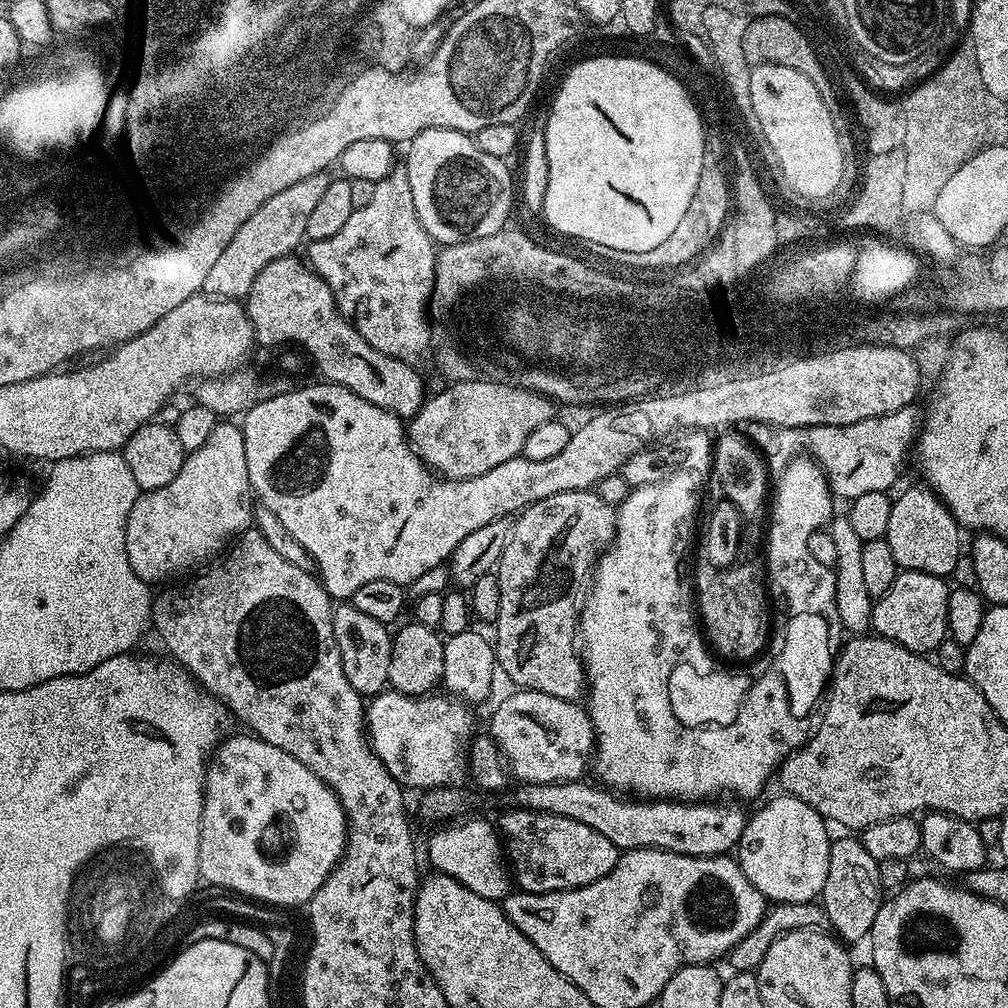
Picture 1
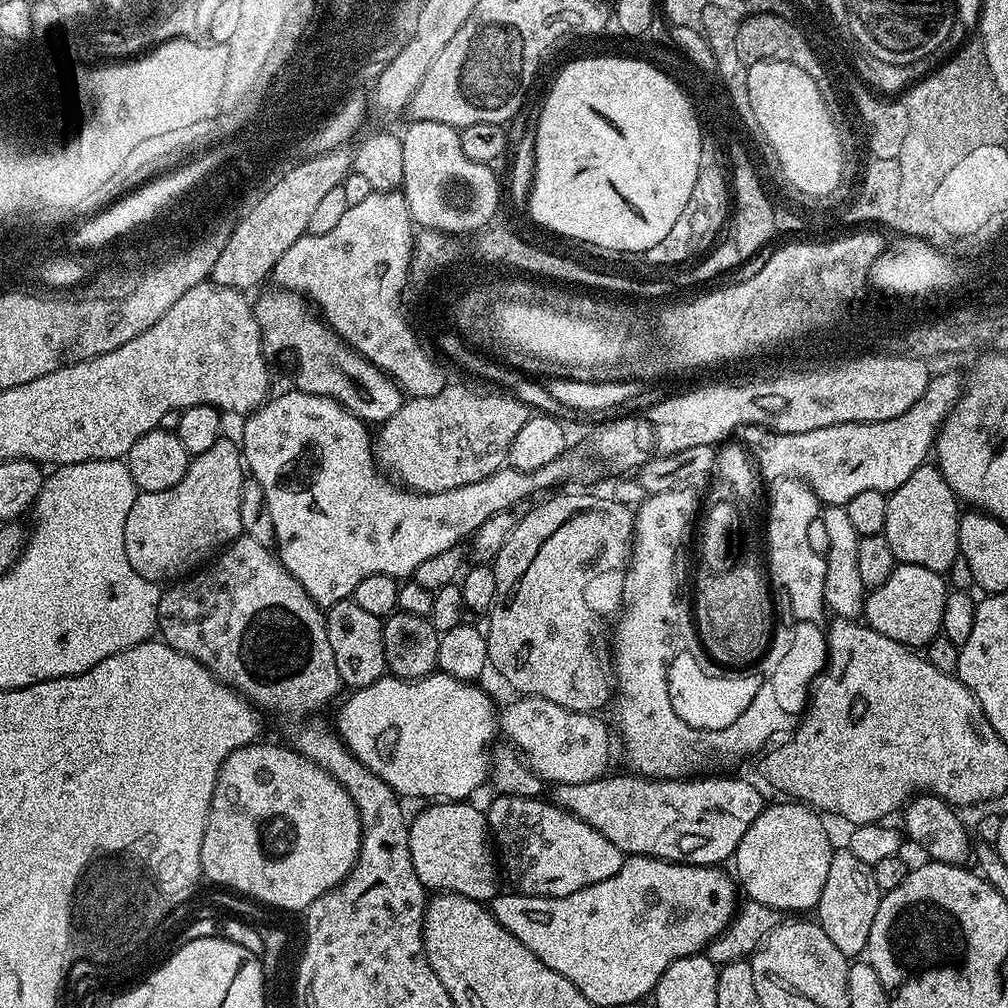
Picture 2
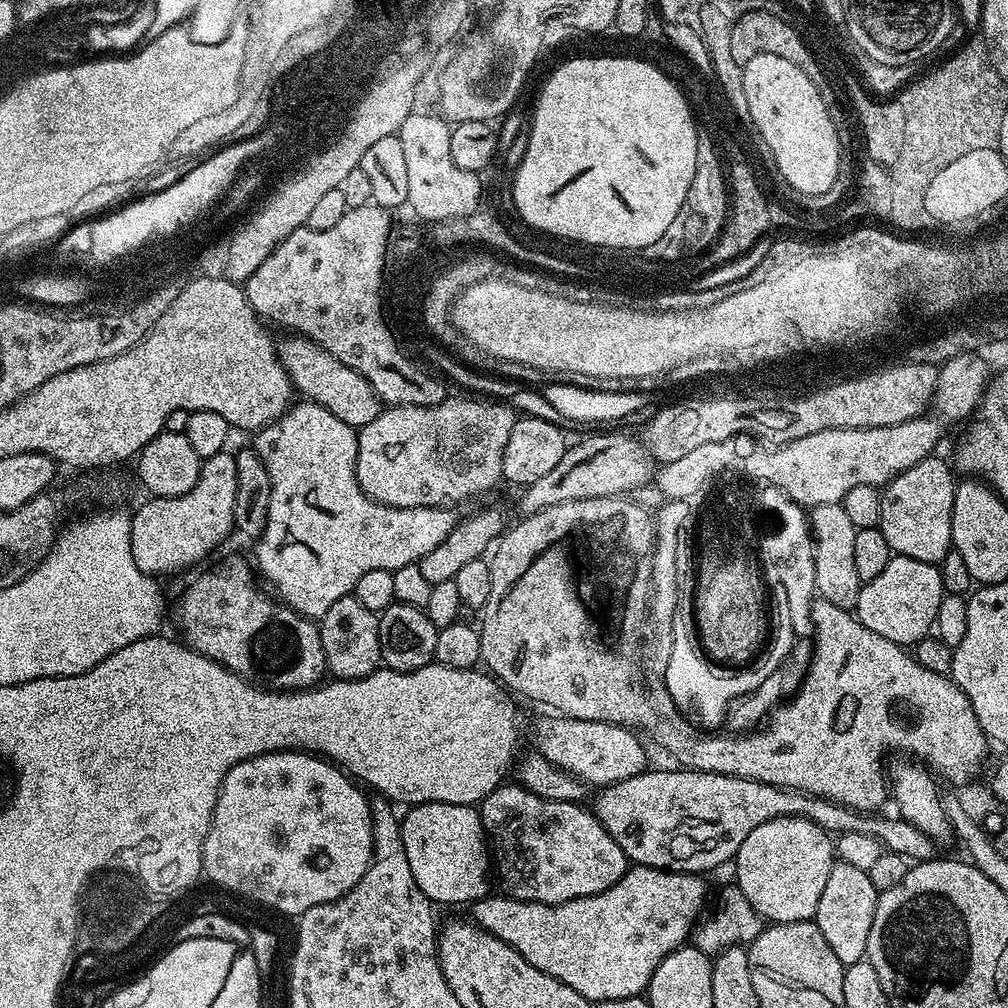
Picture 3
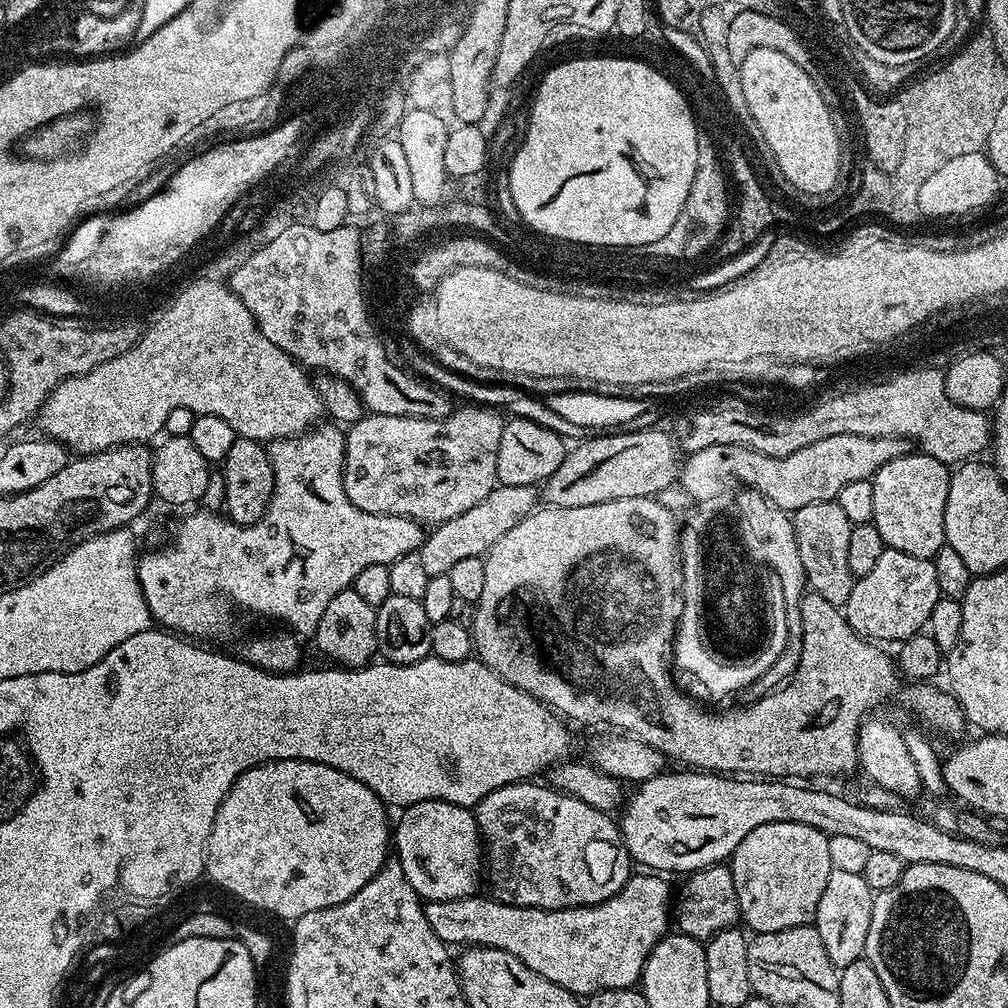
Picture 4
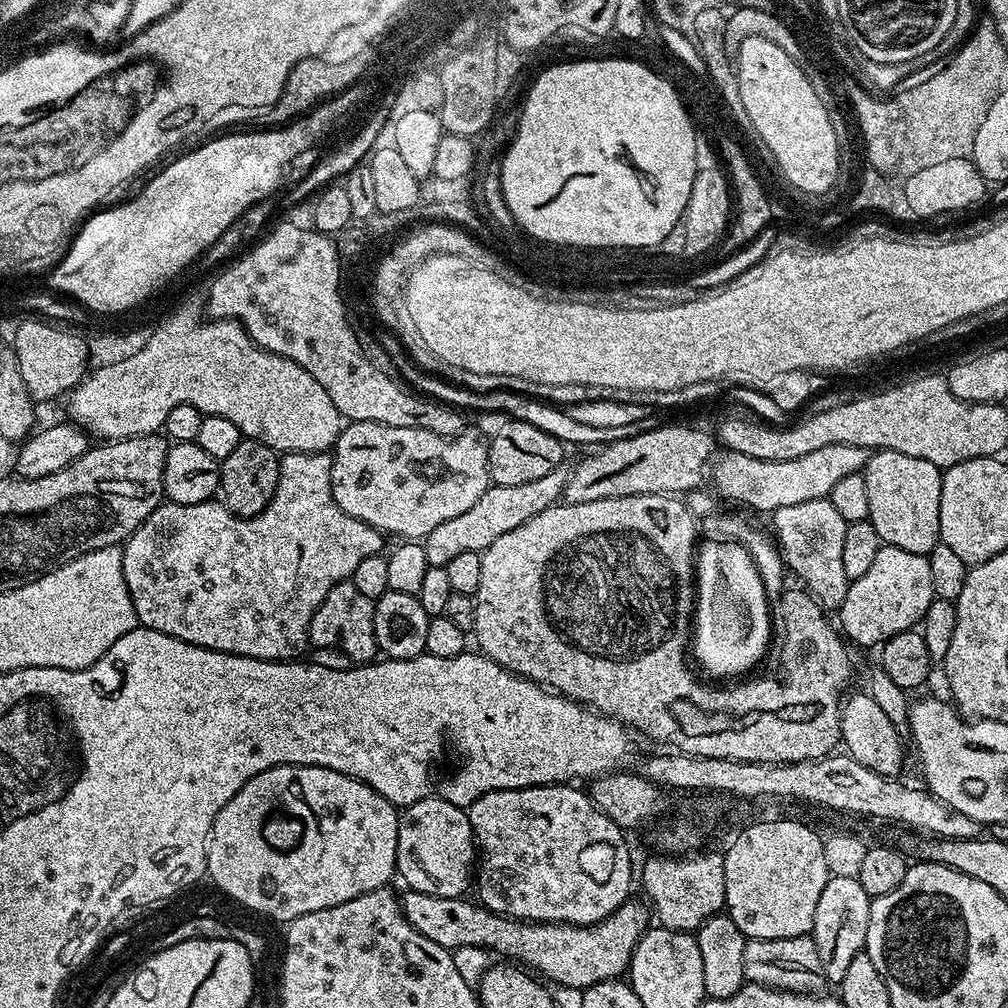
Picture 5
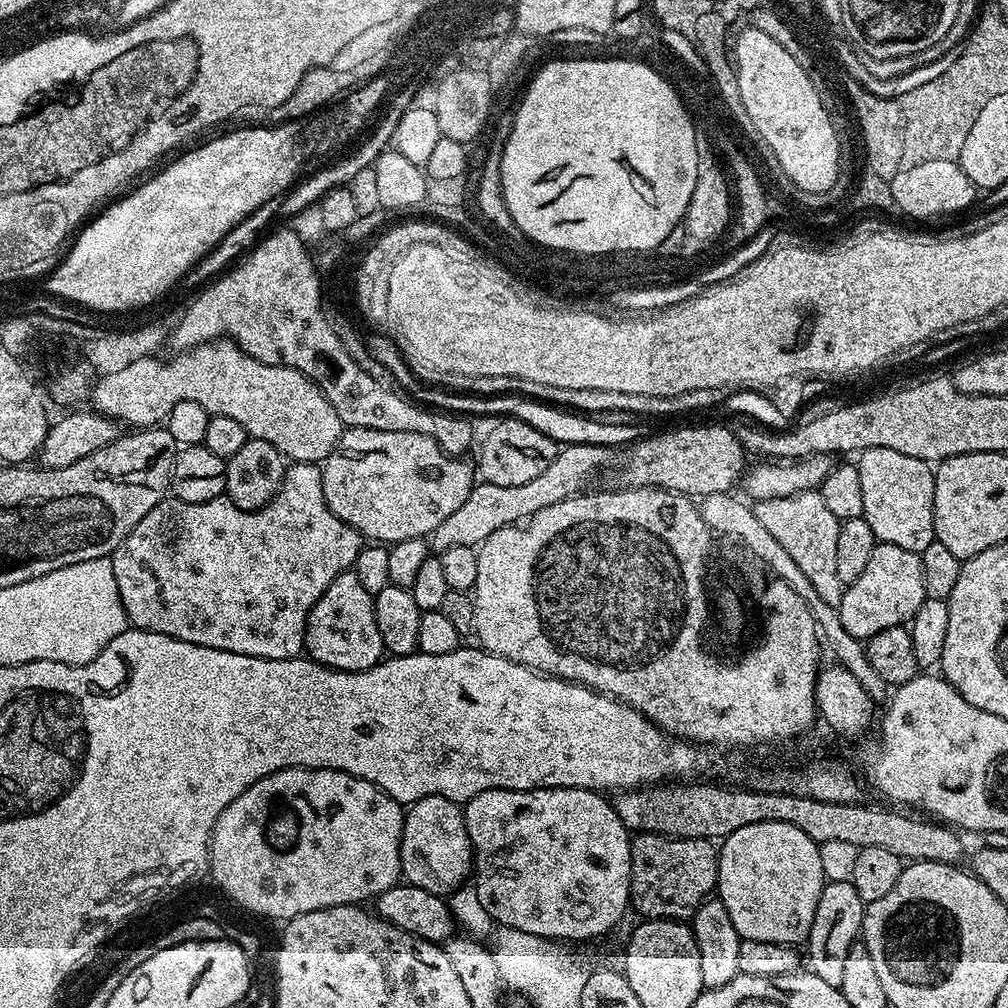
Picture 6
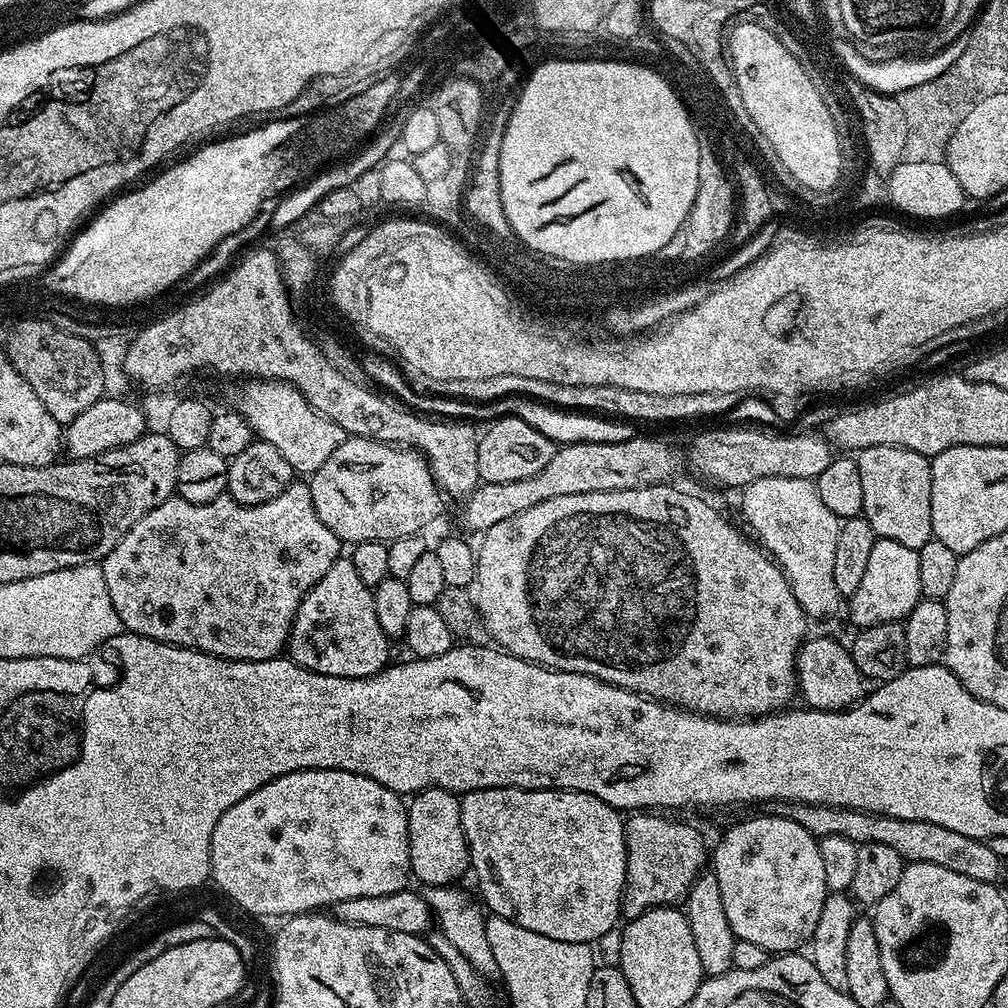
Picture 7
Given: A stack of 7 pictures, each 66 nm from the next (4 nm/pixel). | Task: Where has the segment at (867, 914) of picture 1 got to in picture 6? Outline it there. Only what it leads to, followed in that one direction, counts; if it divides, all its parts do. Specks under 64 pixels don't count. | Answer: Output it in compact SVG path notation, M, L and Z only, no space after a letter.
M830 880L825 883L818 898L818 910L814 910L814 926L810 926L810 934L806 941L807 967L815 976L822 978L822 982L827 982L835 988L842 986L846 954L850 954L850 946L858 943L862 936L865 907L862 898L858 898L858 890L854 890L851 880Z

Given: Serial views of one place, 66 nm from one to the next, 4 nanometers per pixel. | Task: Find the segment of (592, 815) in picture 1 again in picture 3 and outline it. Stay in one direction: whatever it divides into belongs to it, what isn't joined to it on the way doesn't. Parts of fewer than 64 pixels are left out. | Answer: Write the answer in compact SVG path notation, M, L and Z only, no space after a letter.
M645 770L642 774L634 774L634 778L626 778L622 782L603 785L596 796L594 811L598 822L622 846L629 861L633 865L645 868L665 868L667 872L687 872L689 874L708 874L711 868L720 868L731 861L736 851L746 842L746 834L750 830L758 830L762 822L770 822L783 816L804 816L829 834L857 832L870 834L878 838L890 852L907 856L909 861L919 862L931 860L937 855L938 845L931 840L918 826L912 826L895 815L869 814L855 812L853 808L842 806L833 800L821 796L809 796L803 792L793 792L790 788L775 788L761 780L747 780L737 776L727 776L717 772L693 772L691 770L675 770L676 772L652 772Z

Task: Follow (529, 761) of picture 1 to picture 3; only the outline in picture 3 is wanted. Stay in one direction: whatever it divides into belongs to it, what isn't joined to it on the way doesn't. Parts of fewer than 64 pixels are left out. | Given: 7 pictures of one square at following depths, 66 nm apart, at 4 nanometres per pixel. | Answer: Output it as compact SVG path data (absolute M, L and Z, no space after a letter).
M552 719L556 720L540 720L537 722L535 747L554 766L566 770L572 776L577 776L579 780L590 786L622 782L626 778L634 778L634 774L642 774L649 767L648 752L644 749L643 742L636 737L639 735L631 728L625 728L622 724L590 722L589 720Z

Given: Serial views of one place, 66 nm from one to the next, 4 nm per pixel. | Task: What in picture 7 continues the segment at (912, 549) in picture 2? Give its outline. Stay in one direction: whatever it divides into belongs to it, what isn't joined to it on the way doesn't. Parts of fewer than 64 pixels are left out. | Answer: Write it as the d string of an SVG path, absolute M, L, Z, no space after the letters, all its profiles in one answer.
M870 446L859 449L856 460L862 474L862 513L877 537L890 542L902 542L919 550L933 539L930 522L931 459L914 450L898 446Z

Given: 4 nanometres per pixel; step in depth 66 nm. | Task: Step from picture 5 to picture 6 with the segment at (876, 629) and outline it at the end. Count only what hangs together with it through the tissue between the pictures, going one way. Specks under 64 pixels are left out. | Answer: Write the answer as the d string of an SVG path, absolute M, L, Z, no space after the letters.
M877 543L858 582L845 587L844 597L838 605L841 624L854 639L866 642L874 634L890 630L890 626L907 625L926 597L921 553L902 550L902 546Z

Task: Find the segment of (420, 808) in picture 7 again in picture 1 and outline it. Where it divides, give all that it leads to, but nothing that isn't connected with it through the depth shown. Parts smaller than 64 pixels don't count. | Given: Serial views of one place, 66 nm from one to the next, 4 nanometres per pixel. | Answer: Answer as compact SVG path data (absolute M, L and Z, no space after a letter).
M468 819L437 827L440 829L428 840L428 860L435 871L462 882L466 890L474 890L474 894L482 894L482 898L503 901L510 891L510 868L497 825L493 821L491 824L488 820Z

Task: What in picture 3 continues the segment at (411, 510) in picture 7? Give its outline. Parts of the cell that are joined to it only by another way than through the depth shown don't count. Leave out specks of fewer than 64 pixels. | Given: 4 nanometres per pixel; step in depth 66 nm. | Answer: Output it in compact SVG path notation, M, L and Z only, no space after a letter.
M472 394L449 395L438 406L385 407L365 428L356 433L356 477L358 486L371 500L395 508L439 508L456 506L459 500L480 496L496 483L501 483L502 454L514 422L518 419L515 408L499 400L477 398Z

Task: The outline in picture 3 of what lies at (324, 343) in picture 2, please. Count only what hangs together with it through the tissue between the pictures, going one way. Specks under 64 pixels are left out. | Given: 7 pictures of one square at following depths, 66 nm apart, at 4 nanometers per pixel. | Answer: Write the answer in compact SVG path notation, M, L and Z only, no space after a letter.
M295 334L285 335L284 341L279 341L278 355L286 374L292 379L293 389L300 392L305 401L322 406L334 414L334 418L342 418L346 426L357 430L365 428L382 411L380 395L372 389L370 382L362 378L350 366L338 362L322 345L315 344L304 336Z

